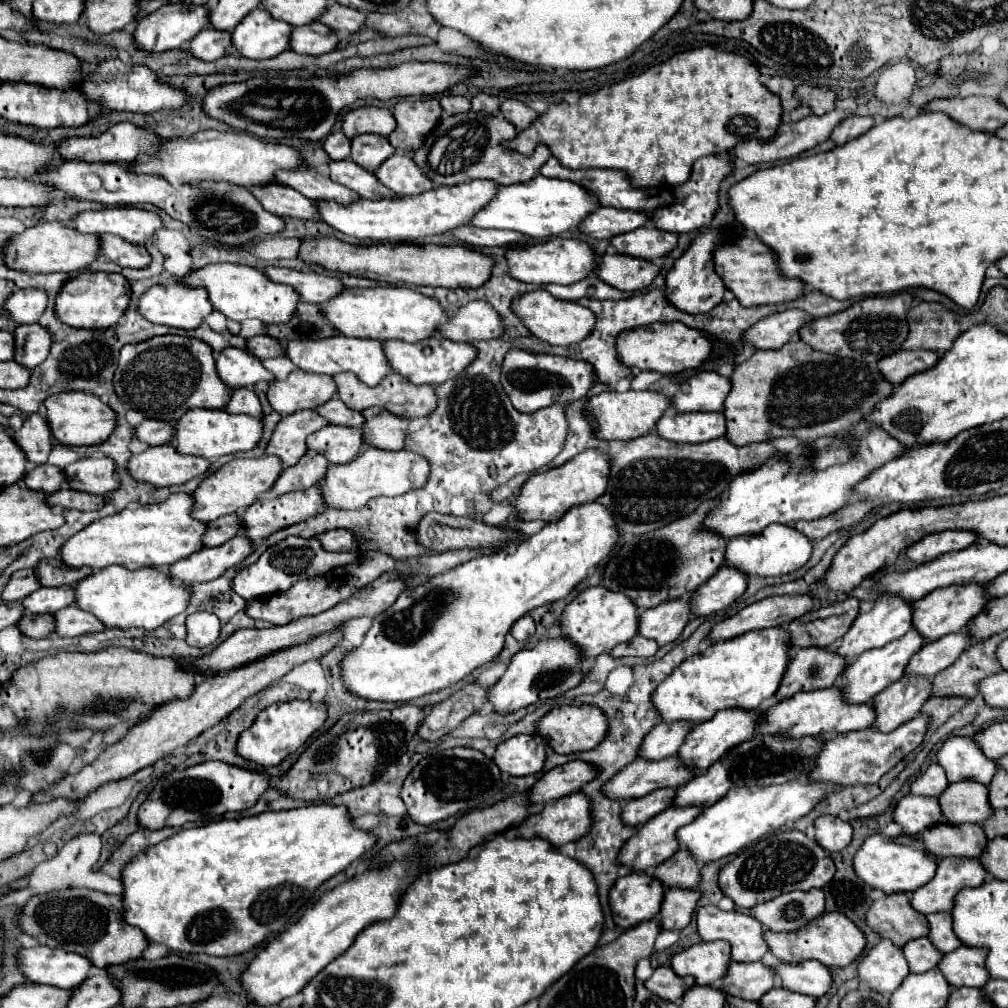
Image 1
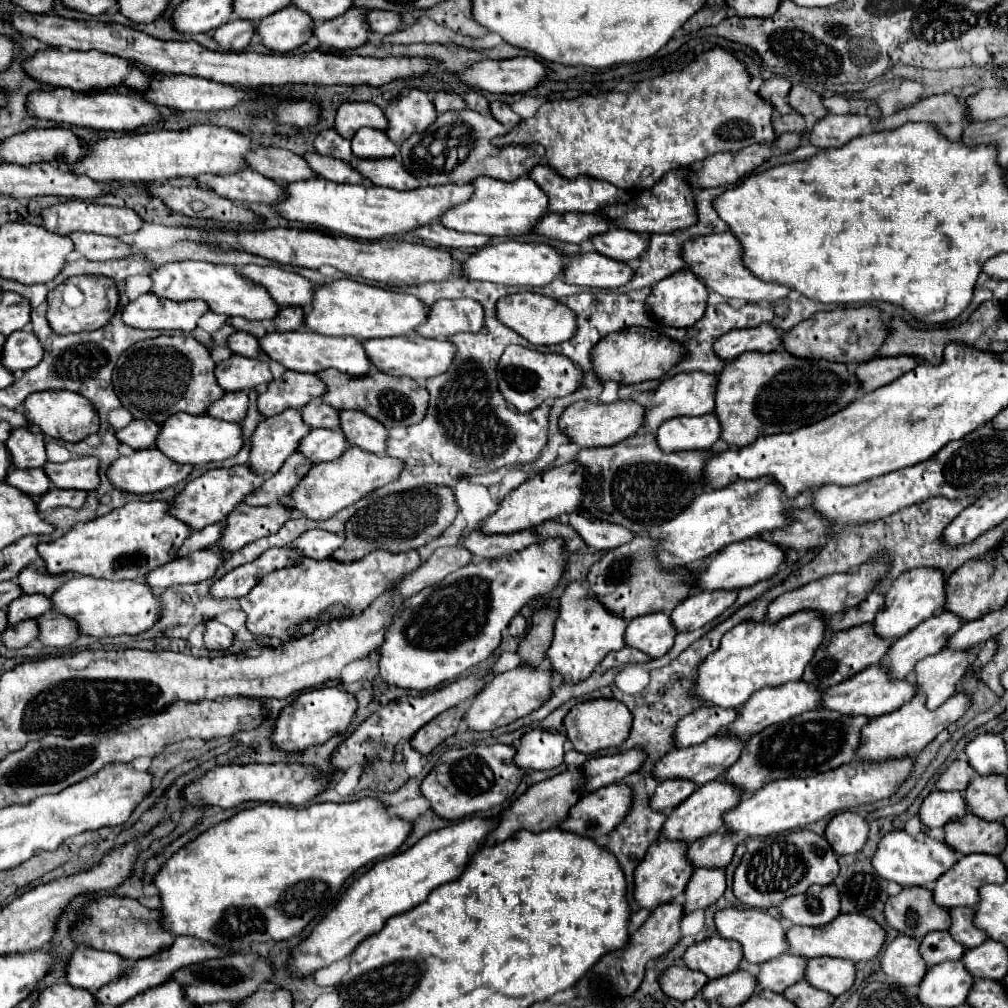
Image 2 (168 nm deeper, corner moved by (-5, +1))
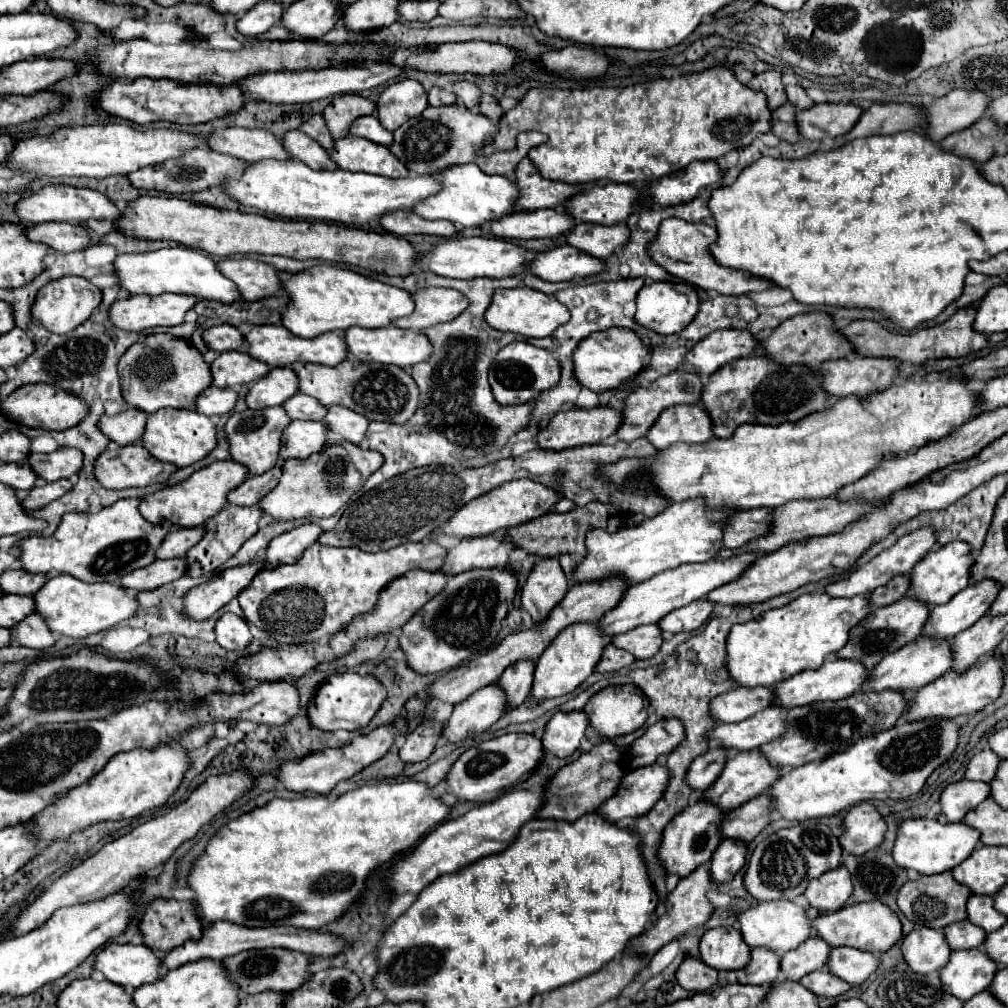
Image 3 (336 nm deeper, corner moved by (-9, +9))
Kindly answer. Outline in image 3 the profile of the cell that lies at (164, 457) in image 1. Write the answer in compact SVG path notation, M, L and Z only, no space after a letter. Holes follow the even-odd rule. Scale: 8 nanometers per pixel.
M127 445L119 449L107 449L101 453L95 465L97 481L107 489L147 487L155 483L167 483L177 471L173 463L163 463L151 457L143 445Z

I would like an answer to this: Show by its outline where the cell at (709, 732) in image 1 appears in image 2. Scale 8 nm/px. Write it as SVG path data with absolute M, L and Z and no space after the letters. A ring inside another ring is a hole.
M805 681L785 683L785 685L781 685L781 689L761 689L761 693L753 693L753 697L743 705L737 721L727 727L727 733L747 739L773 723L781 723L795 715L801 715L805 711L821 707L821 693L823 693L823 689L819 689L817 685L809 685Z

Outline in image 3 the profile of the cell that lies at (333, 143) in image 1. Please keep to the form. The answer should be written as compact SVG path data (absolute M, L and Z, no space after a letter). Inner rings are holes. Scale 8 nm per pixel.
M313 115L309 121L305 121L301 125L301 131L307 133L309 137L313 137L325 149L333 149L335 147L335 141L333 141L333 137L331 137L331 133L329 133L329 129L325 125L325 119L321 115Z

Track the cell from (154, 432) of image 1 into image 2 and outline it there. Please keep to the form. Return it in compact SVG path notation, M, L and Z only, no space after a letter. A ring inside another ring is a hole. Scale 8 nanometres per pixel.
M133 419L125 429L115 431L115 437L131 449L149 449L155 443L159 425L149 419Z

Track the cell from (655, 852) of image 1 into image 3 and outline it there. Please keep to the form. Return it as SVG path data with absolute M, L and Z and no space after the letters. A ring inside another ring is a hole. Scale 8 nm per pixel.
M749 751L749 753L735 753L727 759L721 775L717 777L717 781L705 791L703 799L717 805L719 809L723 811L731 811L731 809L737 809L739 805L747 803L749 799L757 797L757 795L763 795L769 785L773 785L773 781L781 775L779 769L773 769L765 757L761 757L757 751Z

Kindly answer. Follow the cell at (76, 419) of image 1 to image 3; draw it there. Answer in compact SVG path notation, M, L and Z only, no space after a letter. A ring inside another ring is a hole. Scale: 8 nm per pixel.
M33 383L13 391L1 403L1 409L5 409L5 413L9 413L9 419L13 419L15 423L27 427L41 427L45 431L65 431L69 427L75 427L79 421L85 421L89 415L89 409L85 407L85 401L81 397L49 383Z

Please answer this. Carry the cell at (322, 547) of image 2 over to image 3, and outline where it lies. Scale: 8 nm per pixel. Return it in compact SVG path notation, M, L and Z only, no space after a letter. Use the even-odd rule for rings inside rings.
M309 521L309 523L303 523L303 525L283 533L283 535L275 537L269 543L269 549L265 553L267 567L271 567L271 565L285 565L285 563L297 561L303 555L303 551L307 547L311 547L321 535L323 535L321 525Z

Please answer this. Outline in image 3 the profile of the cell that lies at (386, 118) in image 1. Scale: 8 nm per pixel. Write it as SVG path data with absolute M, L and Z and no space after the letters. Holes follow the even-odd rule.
M339 95L331 101L331 105L323 111L325 123L335 139L343 139L349 135L349 127L357 117L375 115L377 105L371 99L361 95Z

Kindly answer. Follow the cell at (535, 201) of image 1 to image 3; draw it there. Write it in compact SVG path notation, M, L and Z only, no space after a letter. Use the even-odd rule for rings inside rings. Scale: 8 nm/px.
M475 163L447 169L445 175L439 173L437 179L441 181L441 185L445 185L445 189L437 193L437 197L429 197L429 201L423 201L415 209L415 213L425 219L447 219L451 223L461 223L463 227L481 227L513 213L515 201L519 199L519 189L513 179L503 175L487 175Z

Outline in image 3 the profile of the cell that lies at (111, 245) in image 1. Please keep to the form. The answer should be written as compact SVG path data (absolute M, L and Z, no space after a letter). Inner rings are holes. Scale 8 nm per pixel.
M39 223L27 227L27 237L31 241L41 241L61 253L83 251L91 245L91 237L85 227L71 223Z

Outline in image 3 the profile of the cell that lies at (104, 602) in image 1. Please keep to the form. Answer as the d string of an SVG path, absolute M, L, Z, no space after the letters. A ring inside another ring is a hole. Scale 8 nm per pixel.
M59 573L51 577L37 593L35 593L35 609L47 619L49 629L57 635L67 635L73 639L87 637L93 633L107 631L121 621L135 617L139 611L137 595L129 595L127 589L111 583L85 583L77 581L73 575Z

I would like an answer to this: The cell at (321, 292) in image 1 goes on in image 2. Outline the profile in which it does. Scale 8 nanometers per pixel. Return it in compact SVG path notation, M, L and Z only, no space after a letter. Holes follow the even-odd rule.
M245 265L239 269L239 273L245 279L257 285L263 285L267 293L273 297L273 301L277 301L279 307L285 307L285 305L299 305L299 307L307 305L309 307L309 301L313 299L315 285L311 281L307 281L305 277L297 273L283 271L275 265L271 267ZM293 301L307 301L307 303L293 303Z

